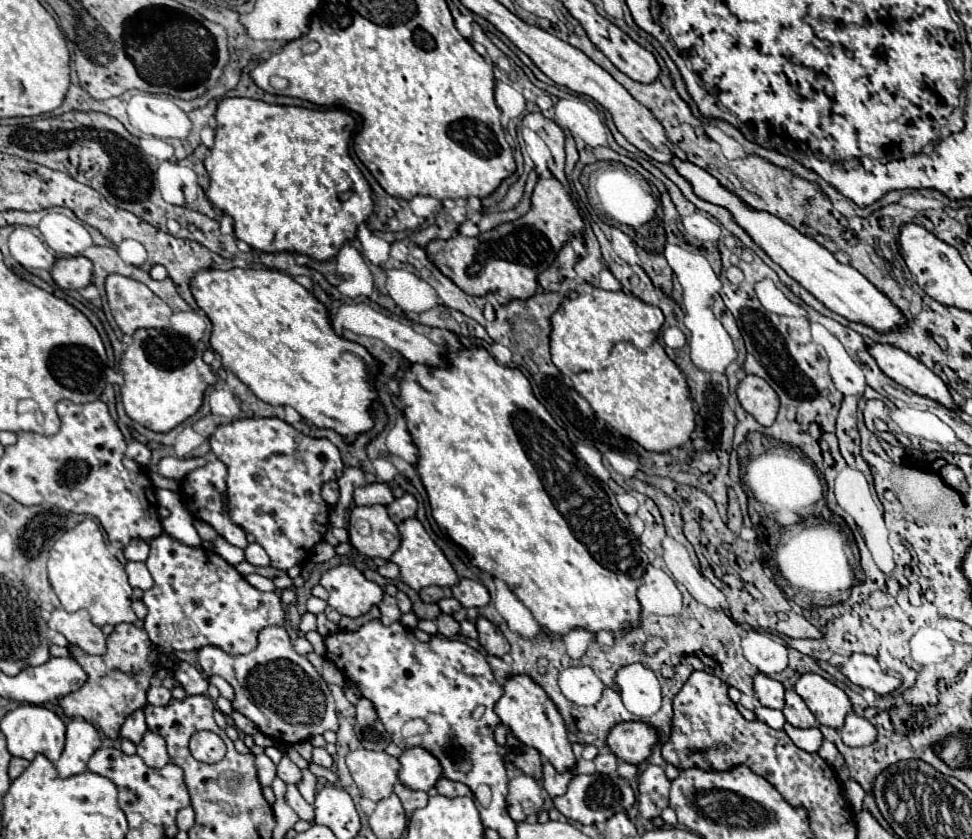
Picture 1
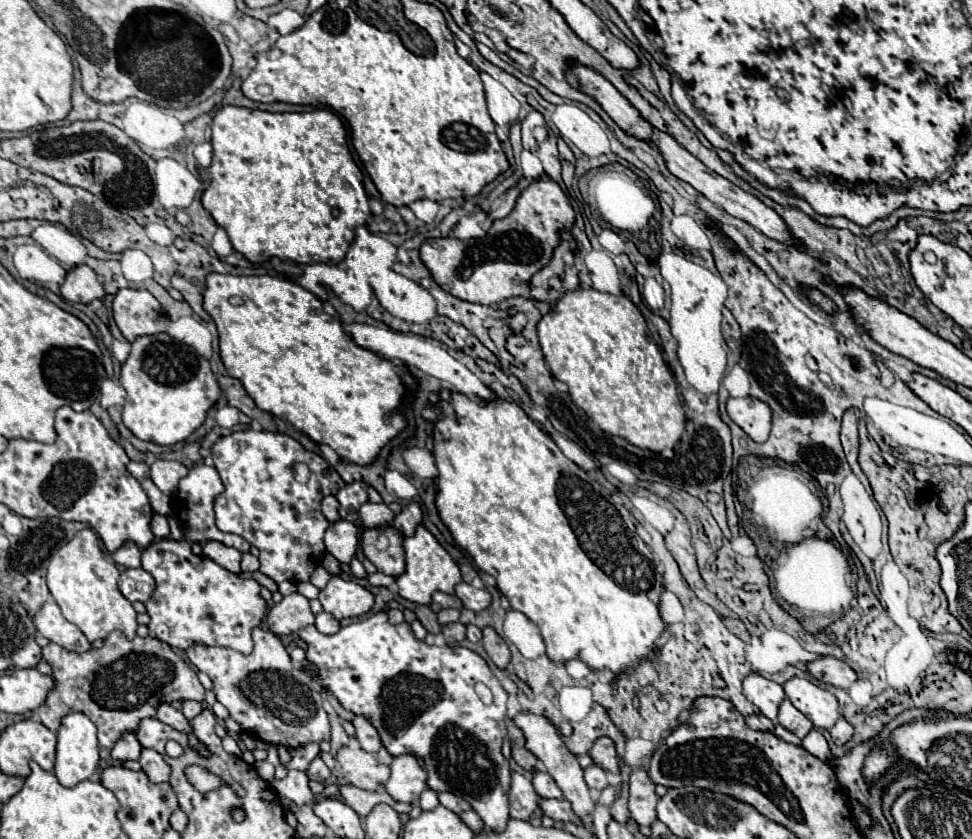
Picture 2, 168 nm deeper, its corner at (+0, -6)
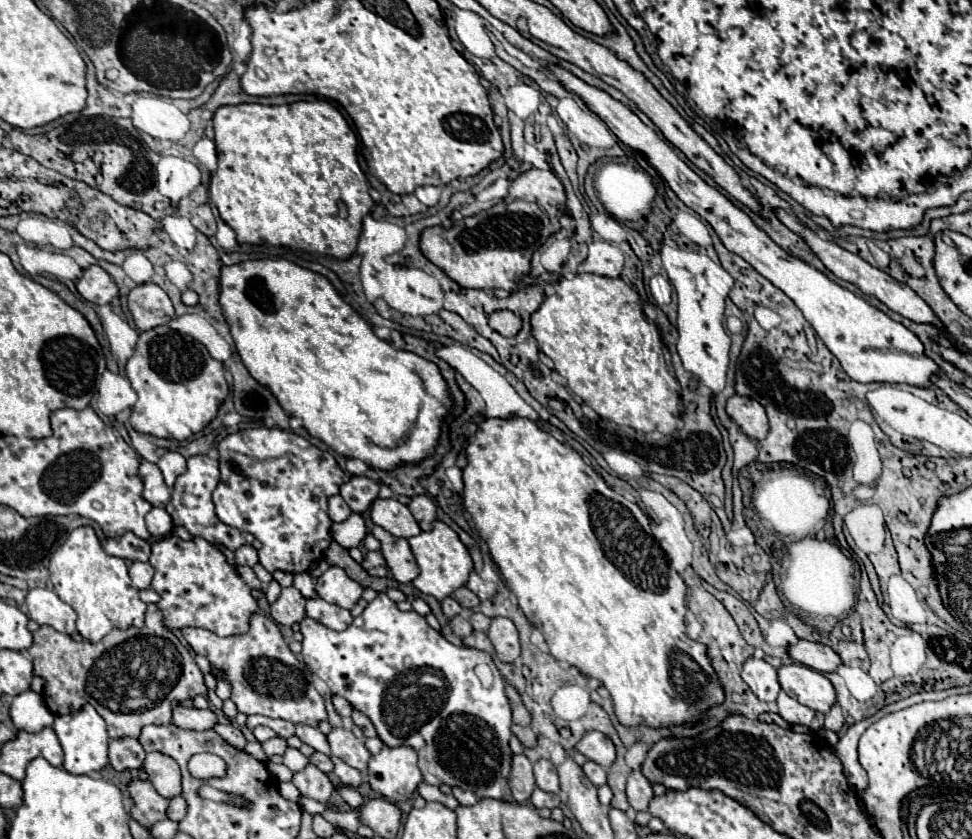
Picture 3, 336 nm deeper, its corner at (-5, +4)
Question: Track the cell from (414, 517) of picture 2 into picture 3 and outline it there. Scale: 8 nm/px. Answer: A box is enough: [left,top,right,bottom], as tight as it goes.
[408,495,436,531]

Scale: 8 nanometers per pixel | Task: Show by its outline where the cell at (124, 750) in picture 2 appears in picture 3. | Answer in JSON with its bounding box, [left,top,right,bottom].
[110,737,144,771]

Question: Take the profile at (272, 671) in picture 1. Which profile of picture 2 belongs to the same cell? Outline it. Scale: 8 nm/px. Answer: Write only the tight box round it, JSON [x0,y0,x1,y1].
[187,629,331,749]

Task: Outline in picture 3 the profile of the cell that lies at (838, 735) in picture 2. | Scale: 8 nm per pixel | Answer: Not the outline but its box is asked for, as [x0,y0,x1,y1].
[822,703,844,731]

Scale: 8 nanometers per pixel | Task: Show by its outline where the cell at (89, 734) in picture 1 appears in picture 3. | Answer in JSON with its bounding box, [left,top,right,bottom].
[52,705,108,775]

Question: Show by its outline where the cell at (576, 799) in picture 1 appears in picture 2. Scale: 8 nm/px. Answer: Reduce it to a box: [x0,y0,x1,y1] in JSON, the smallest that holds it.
[539,799,579,823]

